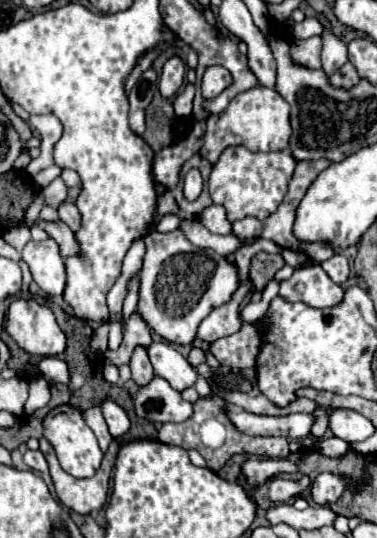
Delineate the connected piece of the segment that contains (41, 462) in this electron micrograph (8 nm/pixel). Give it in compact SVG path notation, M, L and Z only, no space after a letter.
M27 451L23 455L23 461L33 471L39 471L39 473L45 473L47 471L47 461L45 461L45 457L43 457L41 451Z

